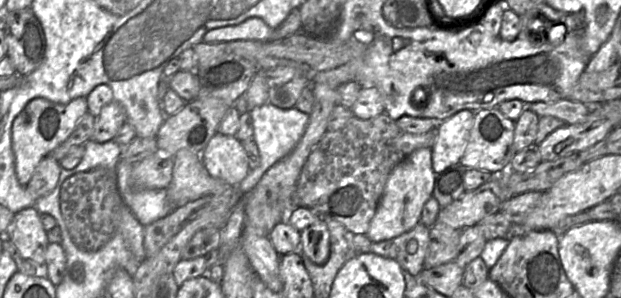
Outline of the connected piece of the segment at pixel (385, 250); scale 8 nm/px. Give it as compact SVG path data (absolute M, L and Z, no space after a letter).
M419 222L397 237L372 243L370 251L396 261L403 270L417 277L424 269L429 234L430 228Z

